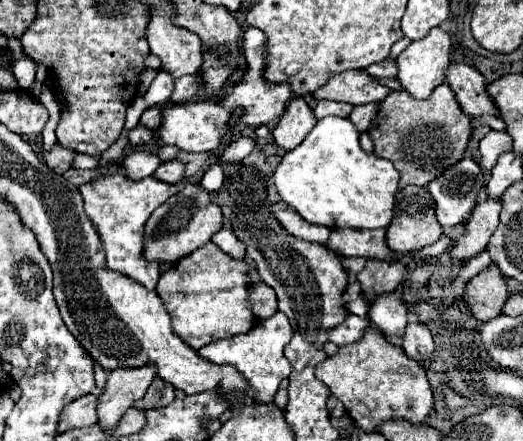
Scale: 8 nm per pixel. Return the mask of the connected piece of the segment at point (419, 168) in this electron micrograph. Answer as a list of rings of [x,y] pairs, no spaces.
[[[441,84],[427,100],[417,100],[405,90],[391,92],[379,106],[377,118],[369,126],[375,154],[393,162],[401,174],[399,188],[409,184],[427,186],[437,174],[463,158],[471,138],[471,118],[461,110],[449,84]]]

